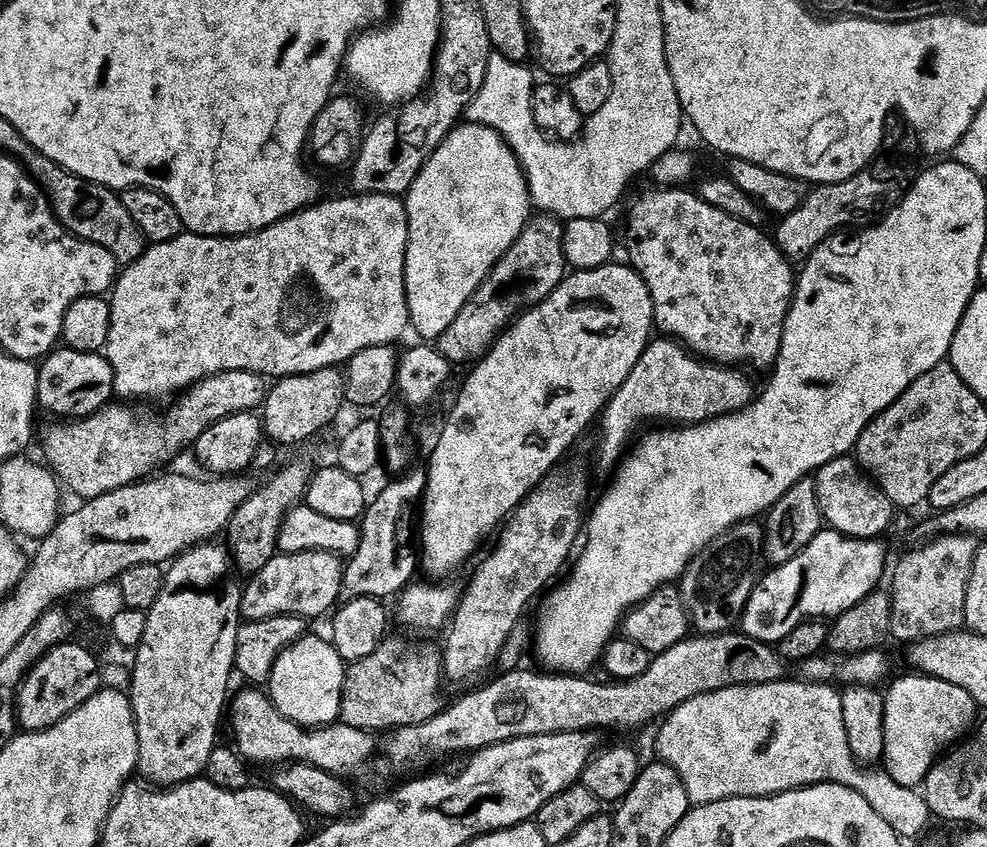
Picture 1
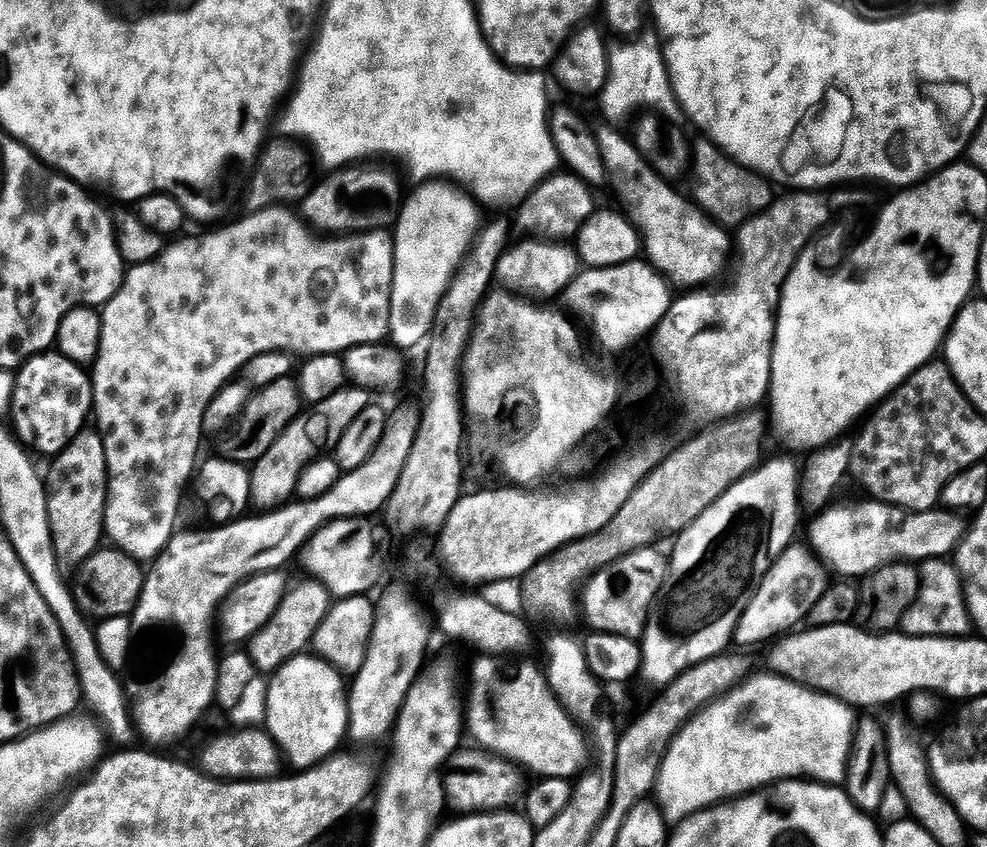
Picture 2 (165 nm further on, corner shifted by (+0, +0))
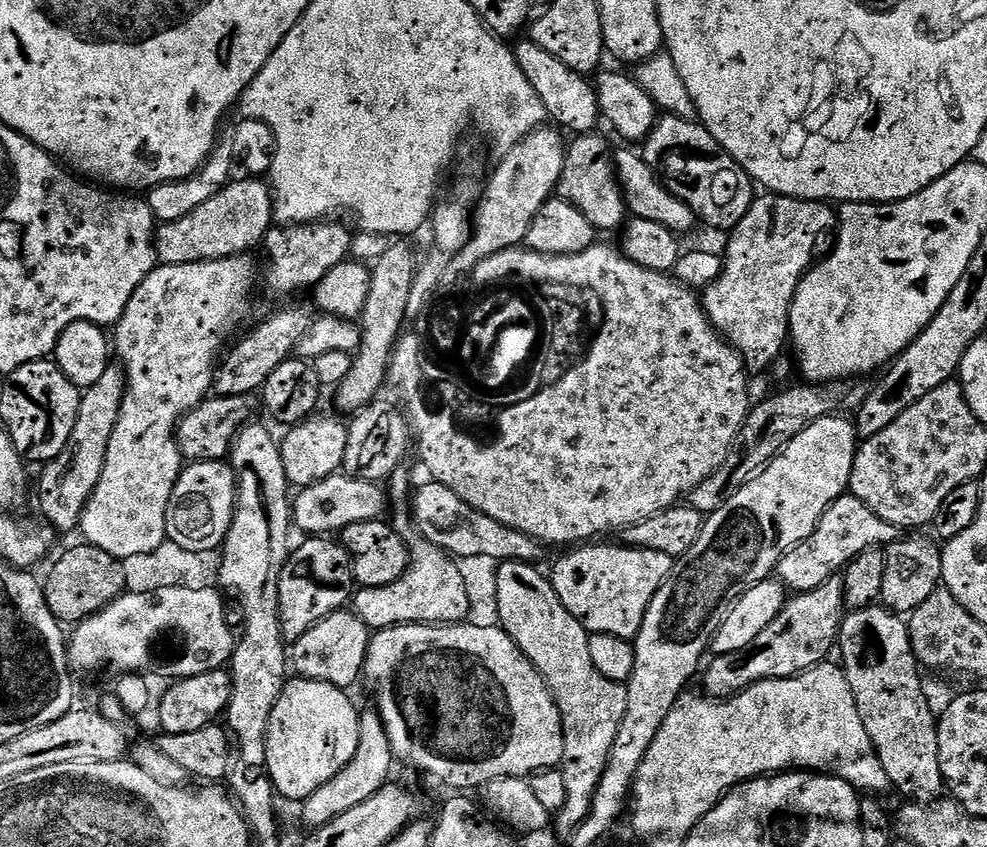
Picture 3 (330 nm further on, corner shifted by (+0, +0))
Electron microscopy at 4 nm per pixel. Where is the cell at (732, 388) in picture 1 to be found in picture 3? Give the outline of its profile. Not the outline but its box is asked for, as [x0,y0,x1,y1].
[702,194,838,373]

